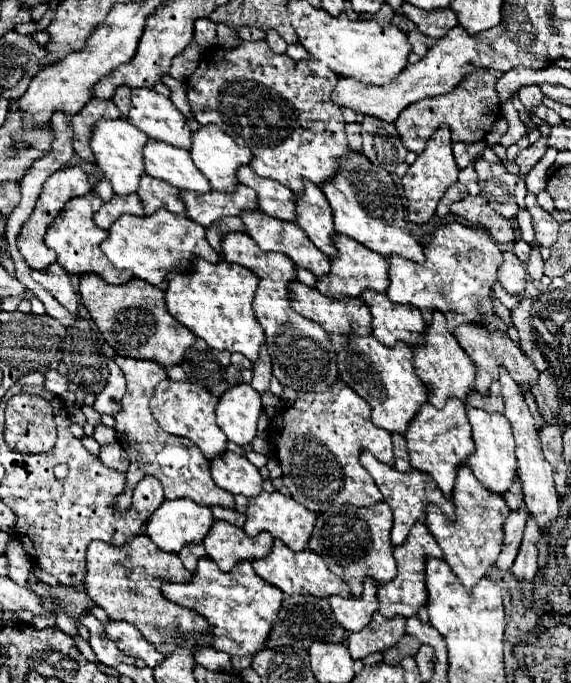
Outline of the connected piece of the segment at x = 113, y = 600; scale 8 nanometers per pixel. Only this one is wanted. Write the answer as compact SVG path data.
M134 536L124 546L108 546L104 542L92 542L88 546L88 572L84 578L86 592L108 612L112 620L124 620L134 624L148 642L156 648L168 644L172 648L196 648L196 644L182 644L184 640L194 638L196 634L208 632L208 622L178 604L168 602L162 596L160 586L164 582L190 582L192 572L184 568L178 554L168 554L160 550L148 536Z

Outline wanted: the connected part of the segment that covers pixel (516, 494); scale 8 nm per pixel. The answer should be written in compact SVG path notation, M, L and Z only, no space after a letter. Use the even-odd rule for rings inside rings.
M516 478L516 482L512 484L512 490L508 490L506 494L504 494L504 500L506 500L506 504L508 504L508 508L512 510L512 512L516 512L520 506L522 506L522 490L520 490L520 480Z

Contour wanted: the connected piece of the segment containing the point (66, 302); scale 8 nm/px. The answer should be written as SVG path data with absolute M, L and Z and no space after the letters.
M52 264L46 270L34 270L32 278L38 284L42 284L66 310L76 312L78 296L76 296L76 290L74 290L72 282L70 282L68 272L60 264Z

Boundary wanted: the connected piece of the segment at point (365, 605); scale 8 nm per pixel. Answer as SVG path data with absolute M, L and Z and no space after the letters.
M368 578L364 582L362 598L334 598L334 596L330 596L330 606L336 614L336 620L348 632L360 632L364 626L368 626L368 622L372 620L372 614L378 610L376 594L378 594L378 582Z

